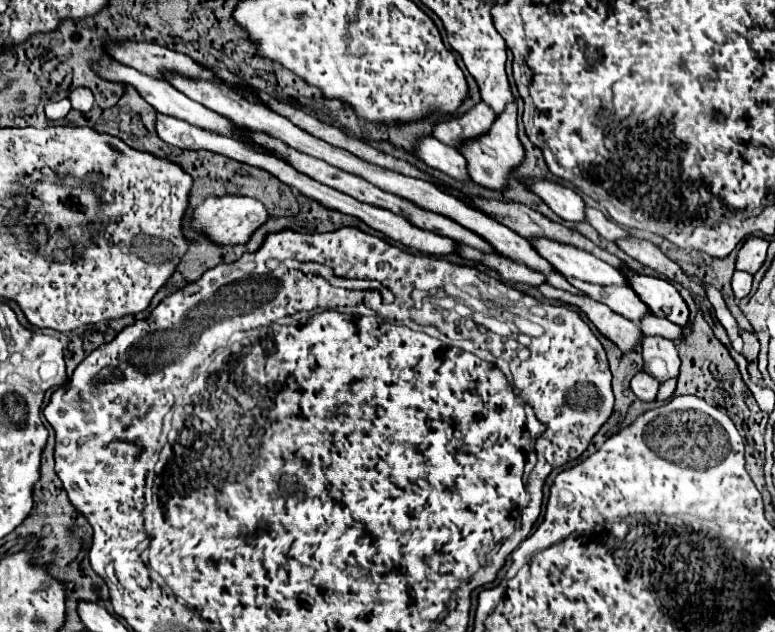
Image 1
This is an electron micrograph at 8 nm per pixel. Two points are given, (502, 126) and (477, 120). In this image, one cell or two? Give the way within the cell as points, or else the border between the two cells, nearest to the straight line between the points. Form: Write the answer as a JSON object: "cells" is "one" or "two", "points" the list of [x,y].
{"cells":"two","points":[[457,148],[462,146],[463,143],[469,143],[488,132],[497,115]]}

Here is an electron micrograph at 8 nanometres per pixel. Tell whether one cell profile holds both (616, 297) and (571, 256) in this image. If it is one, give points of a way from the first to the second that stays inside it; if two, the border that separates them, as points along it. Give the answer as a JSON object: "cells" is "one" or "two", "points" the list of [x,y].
{"cells":"two","points":[[566,277],[572,277],[573,279],[583,280],[584,282],[589,282],[592,284],[600,284],[600,286],[618,285],[619,287],[629,287]]}

